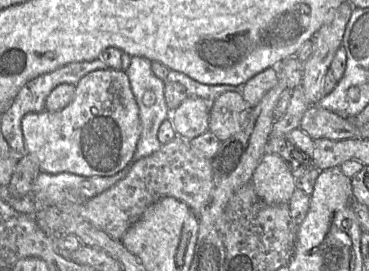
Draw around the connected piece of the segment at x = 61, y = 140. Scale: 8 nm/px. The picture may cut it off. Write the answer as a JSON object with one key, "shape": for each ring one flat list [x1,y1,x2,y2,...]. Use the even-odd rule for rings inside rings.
{"shape":[[95,70,75,84,71,102,58,111,44,109,22,119,25,152,32,154,40,171,81,176,112,176,131,161,141,134,139,107,124,71]]}

